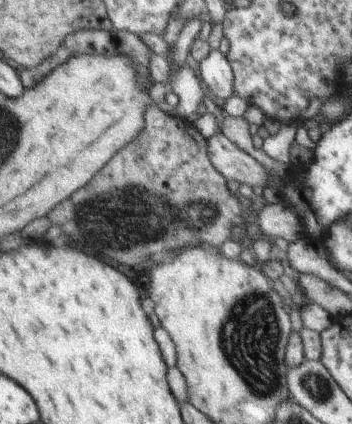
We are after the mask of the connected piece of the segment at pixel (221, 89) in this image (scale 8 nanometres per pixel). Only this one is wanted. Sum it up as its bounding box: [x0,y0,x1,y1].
[198,50,234,99]

